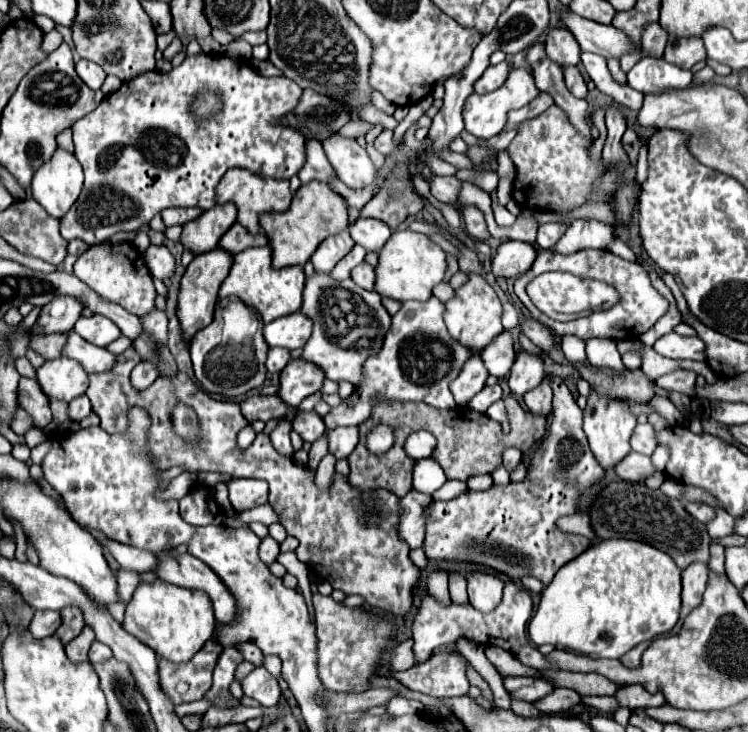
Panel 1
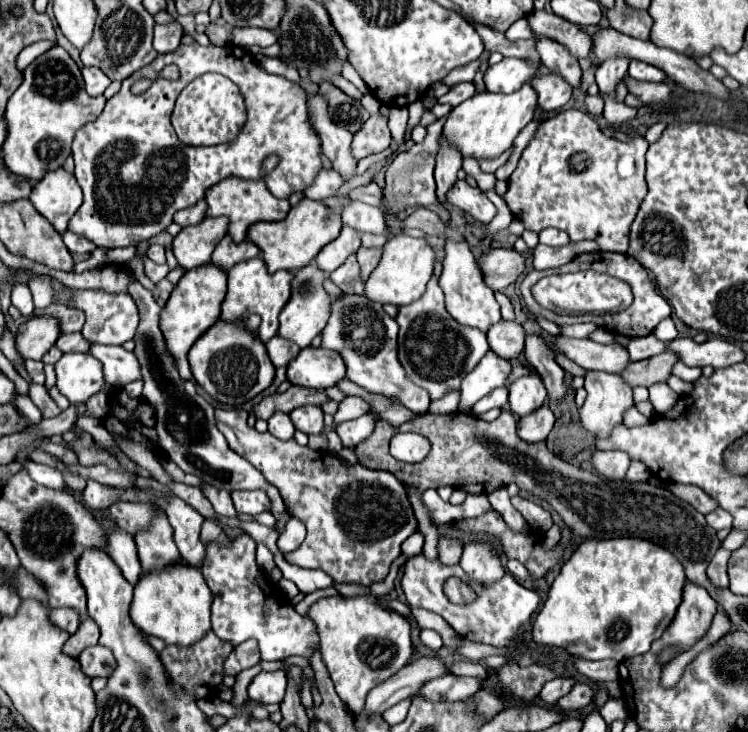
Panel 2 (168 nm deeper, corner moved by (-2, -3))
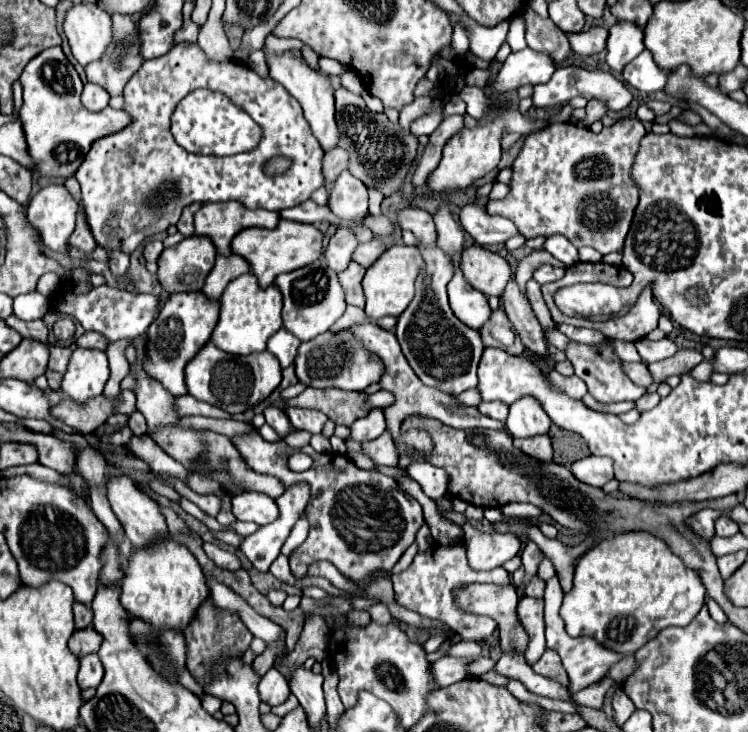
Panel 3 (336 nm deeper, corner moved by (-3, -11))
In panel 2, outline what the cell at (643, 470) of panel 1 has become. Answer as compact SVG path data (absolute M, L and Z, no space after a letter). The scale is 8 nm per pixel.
M595 450L591 456L591 464L593 464L597 474L601 474L609 480L623 480L631 460L621 450L607 450L607 452Z

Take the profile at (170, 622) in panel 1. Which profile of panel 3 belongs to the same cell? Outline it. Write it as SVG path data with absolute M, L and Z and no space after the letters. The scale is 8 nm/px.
M168 538L168 544L164 544L164 548L156 548L156 552L132 554L132 564L128 564L128 572L124 576L120 600L130 616L144 620L158 630L182 632L196 618L198 608L208 600L208 596L210 592L198 560L186 546Z

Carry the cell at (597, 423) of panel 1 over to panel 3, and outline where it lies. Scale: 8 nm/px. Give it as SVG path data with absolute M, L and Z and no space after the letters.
M572 342L566 350L566 358L572 362L574 366L574 374L584 380L584 384L588 386L588 392L602 404L612 404L612 402L624 402L624 400L638 400L640 396L644 396L646 388L632 384L632 380L628 380L628 376L624 376L622 368L620 368L620 360L616 354L612 354L610 348L592 348L586 344L578 344Z

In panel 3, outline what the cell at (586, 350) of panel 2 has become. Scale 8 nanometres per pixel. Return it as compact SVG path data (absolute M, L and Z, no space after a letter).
M620 362L620 364L622 364L624 374L626 374L634 384L644 386L644 388L648 388L648 386L652 384L652 376L650 376L646 364L642 364L642 362Z

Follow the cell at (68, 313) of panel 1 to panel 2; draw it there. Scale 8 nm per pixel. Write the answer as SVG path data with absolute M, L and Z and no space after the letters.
M33 316L19 326L17 352L23 360L41 360L59 338L59 320L51 316Z

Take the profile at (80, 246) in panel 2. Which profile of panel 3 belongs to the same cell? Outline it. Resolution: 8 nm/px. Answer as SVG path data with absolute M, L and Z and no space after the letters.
M80 212L76 218L76 230L72 232L72 236L68 240L68 246L78 248L84 254L92 254L92 250L96 248L96 242L92 240L92 232L88 232L88 224L84 224L84 218L80 216Z

